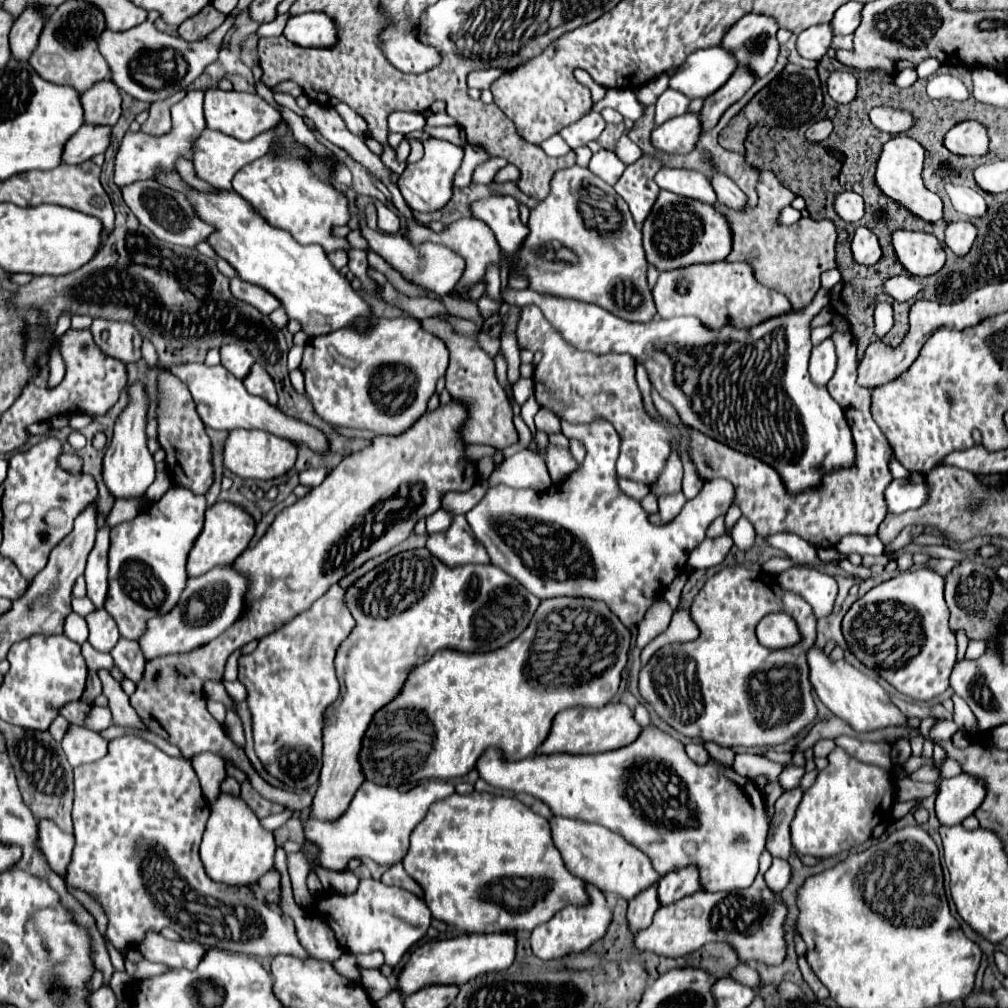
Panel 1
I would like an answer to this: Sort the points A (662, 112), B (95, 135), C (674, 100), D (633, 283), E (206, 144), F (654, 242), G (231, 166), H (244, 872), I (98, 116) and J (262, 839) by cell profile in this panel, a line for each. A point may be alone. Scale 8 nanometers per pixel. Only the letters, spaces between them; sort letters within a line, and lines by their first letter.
A C
B
D
E G
F
H J
I

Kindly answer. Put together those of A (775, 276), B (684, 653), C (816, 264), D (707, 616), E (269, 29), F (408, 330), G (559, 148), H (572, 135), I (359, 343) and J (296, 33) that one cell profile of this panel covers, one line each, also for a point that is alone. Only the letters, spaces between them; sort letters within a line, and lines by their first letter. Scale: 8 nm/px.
A C
B D
E
F I
G
H
J

